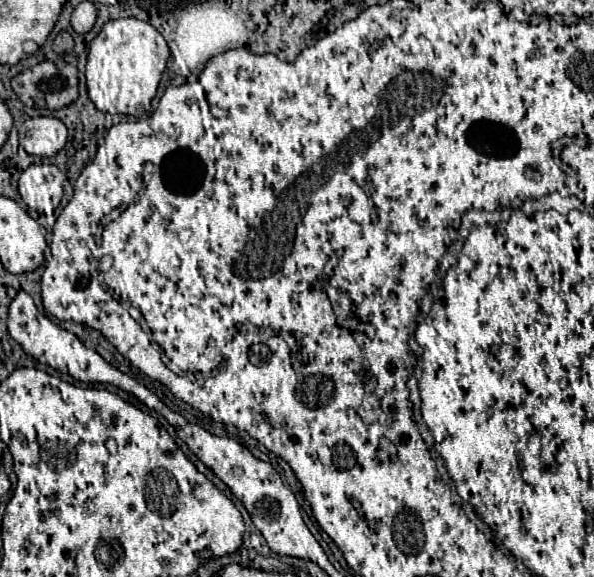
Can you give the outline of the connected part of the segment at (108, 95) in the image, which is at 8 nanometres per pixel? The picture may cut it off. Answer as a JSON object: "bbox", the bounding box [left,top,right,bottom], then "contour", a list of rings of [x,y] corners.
{"bbox":[87,17,169,115],"contour":[[[127,17],[127,19],[115,19],[107,21],[101,29],[101,33],[91,41],[89,45],[89,55],[87,55],[87,93],[93,105],[103,113],[125,113],[125,115],[135,115],[137,111],[147,111],[151,107],[151,99],[157,93],[157,85],[161,81],[161,73],[165,71],[165,63],[169,59],[169,47],[163,39],[163,35],[151,27],[145,21]]]}

